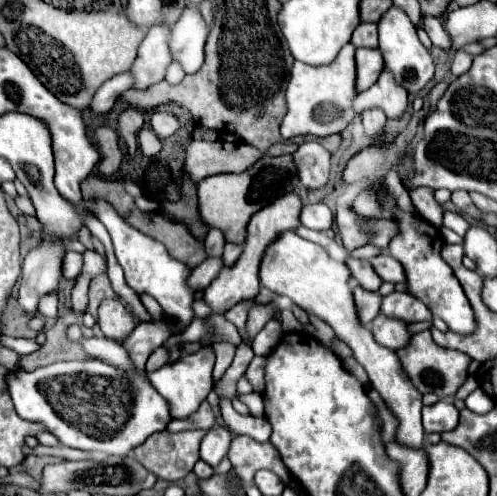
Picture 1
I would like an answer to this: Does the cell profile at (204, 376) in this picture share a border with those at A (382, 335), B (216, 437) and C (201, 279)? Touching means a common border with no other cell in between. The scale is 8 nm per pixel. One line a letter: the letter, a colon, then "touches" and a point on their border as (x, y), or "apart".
A: apart
B: apart
C: apart

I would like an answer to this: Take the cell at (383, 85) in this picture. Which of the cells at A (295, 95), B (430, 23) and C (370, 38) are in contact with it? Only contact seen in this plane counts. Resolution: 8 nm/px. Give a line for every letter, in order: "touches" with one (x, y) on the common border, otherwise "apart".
A: touches (352, 107)
B: apart
C: apart

